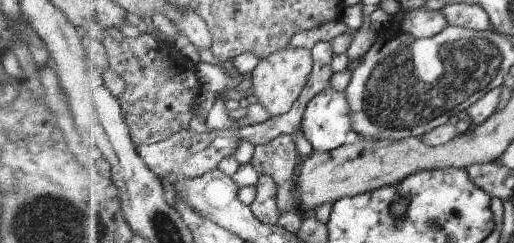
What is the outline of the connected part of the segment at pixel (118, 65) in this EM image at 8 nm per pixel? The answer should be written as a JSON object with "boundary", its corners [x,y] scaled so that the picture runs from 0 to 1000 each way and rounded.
{"boundary":[[[290,95],[276,115],[280,136],[265,160],[245,152],[233,173],[206,152],[218,313],[232,354],[235,428],[268,601],[319,584],[366,531],[377,490],[381,403],[397,374],[379,267],[342,198],[342,177],[331,156],[311,169],[307,123],[302,144],[292,136]]]}

